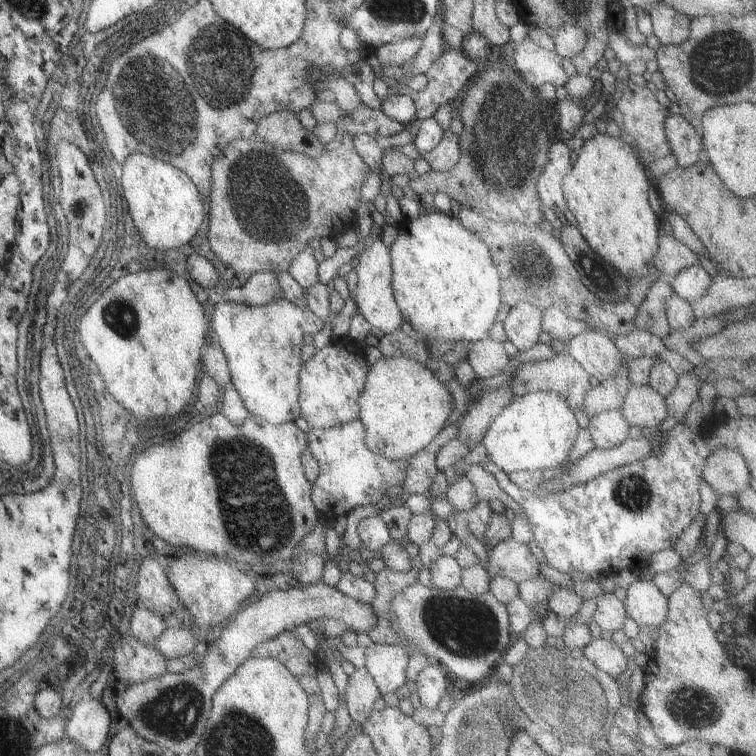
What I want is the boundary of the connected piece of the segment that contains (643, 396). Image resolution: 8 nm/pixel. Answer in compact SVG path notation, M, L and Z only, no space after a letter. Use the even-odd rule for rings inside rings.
M629 384L620 408L629 426L655 429L668 416L665 399L649 385Z

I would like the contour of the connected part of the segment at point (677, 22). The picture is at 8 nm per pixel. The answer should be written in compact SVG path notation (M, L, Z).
M654 3L647 9L651 20L652 34L660 44L681 44L687 38L690 29L690 18L679 14L665 4Z

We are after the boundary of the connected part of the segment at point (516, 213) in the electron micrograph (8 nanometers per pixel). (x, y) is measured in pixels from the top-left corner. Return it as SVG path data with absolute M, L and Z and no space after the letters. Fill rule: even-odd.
M491 57L479 63L479 69L483 69L477 78L469 80L468 84L459 94L461 106L459 106L459 118L461 118L461 132L458 136L459 160L457 164L446 171L434 171L429 169L417 178L410 180L406 191L413 197L420 193L444 192L460 206L479 211L489 220L503 222L517 222L525 225L541 222L542 213L540 200L538 199L535 182L543 164L545 164L545 152L552 138L545 131L542 112L543 102L536 90L532 89L526 81L515 72L509 59L499 61Z

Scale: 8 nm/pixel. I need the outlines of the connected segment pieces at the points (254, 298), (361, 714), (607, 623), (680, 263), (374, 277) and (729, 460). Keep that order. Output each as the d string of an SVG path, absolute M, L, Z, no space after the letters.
M272 270L257 271L249 276L241 286L227 288L225 292L221 292L221 295L223 302L247 304L248 306L267 304L273 298L283 298Z
M361 668L361 682L349 682L345 690L345 704L353 724L362 723L373 711L373 702L380 696L369 672Z
M603 593L596 598L595 610L589 622L599 626L601 631L613 633L621 630L625 617L624 604L613 593Z
M664 234L657 240L657 250L651 261L661 277L671 280L680 270L699 264L699 256L672 235Z
M380 240L373 241L372 244L368 244L367 248L359 254L359 262L355 266L355 276L357 276L357 282L355 284L355 294L353 294L353 300L355 300L356 310L365 321L375 328L381 335L390 333L400 328L400 324L403 322L397 305L395 304L390 287L390 258L388 256L387 246L383 245Z
M725 446L715 448L703 463L701 476L717 496L733 496L750 486L750 474L745 460Z

